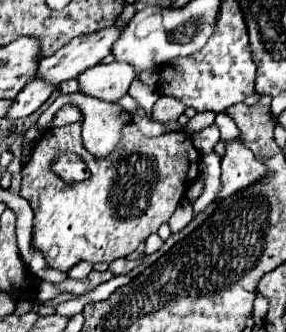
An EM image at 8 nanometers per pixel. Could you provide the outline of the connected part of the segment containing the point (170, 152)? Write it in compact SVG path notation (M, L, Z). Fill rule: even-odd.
M72 123L64 127L52 127L48 129L40 143L36 143L36 151L32 151L30 161L22 169L22 187L20 195L32 203L34 209L34 245L40 247L40 251L46 257L48 267L68 271L78 261L88 263L110 263L112 259L126 257L132 253L150 233L156 233L160 225L168 223L170 215L174 213L176 205L184 199L184 193L190 183L198 177L198 161L200 153L192 145L192 139L184 131L172 131L160 137L144 137L136 127L130 127L132 139L120 141L120 157L116 157L116 151L108 159L92 159L92 155L82 145L82 123ZM72 151L82 157L86 167L90 169L90 179L80 183L66 183L62 177L58 177L52 171L52 163L60 153Z

